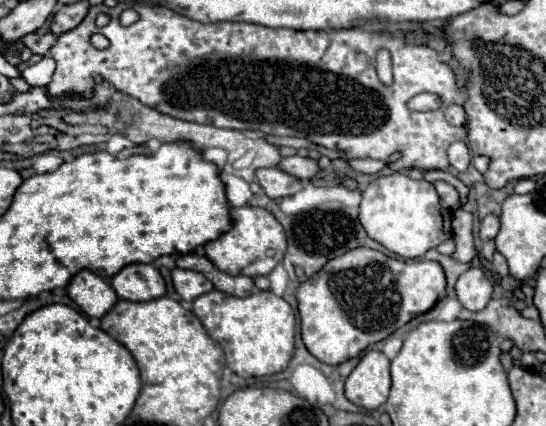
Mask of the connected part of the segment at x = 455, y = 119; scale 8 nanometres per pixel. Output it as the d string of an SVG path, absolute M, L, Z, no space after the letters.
M451 104L451 106L445 108L445 118L453 126L463 126L465 124L465 110L457 104Z

